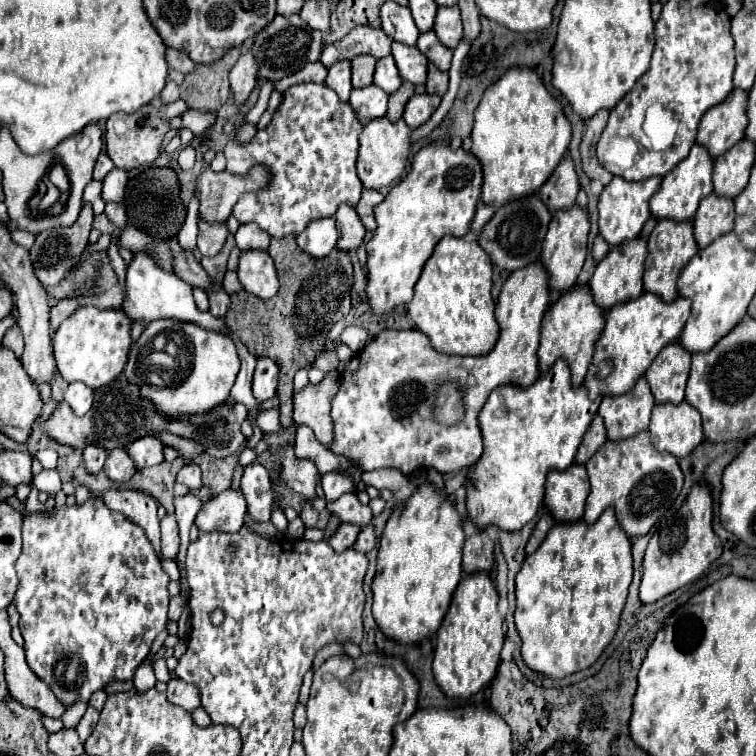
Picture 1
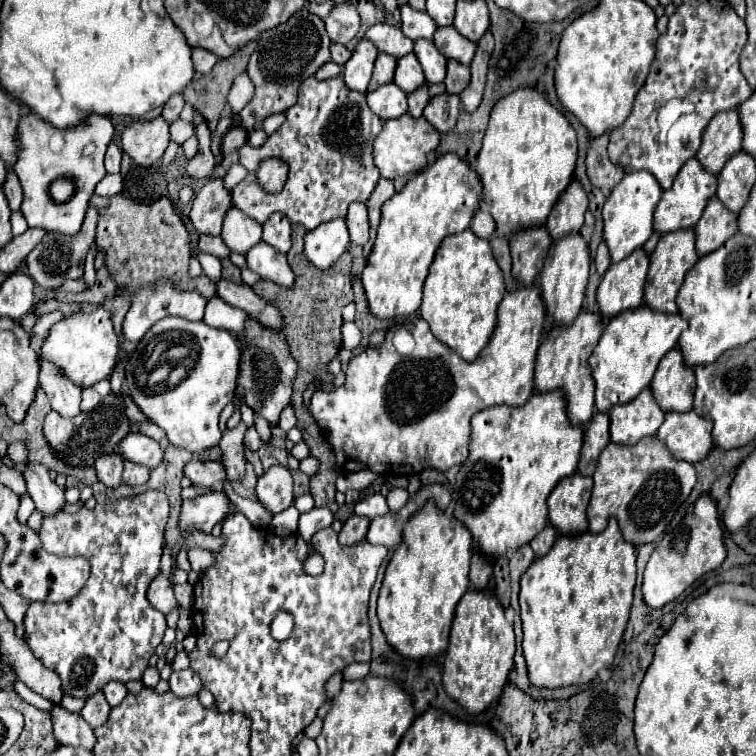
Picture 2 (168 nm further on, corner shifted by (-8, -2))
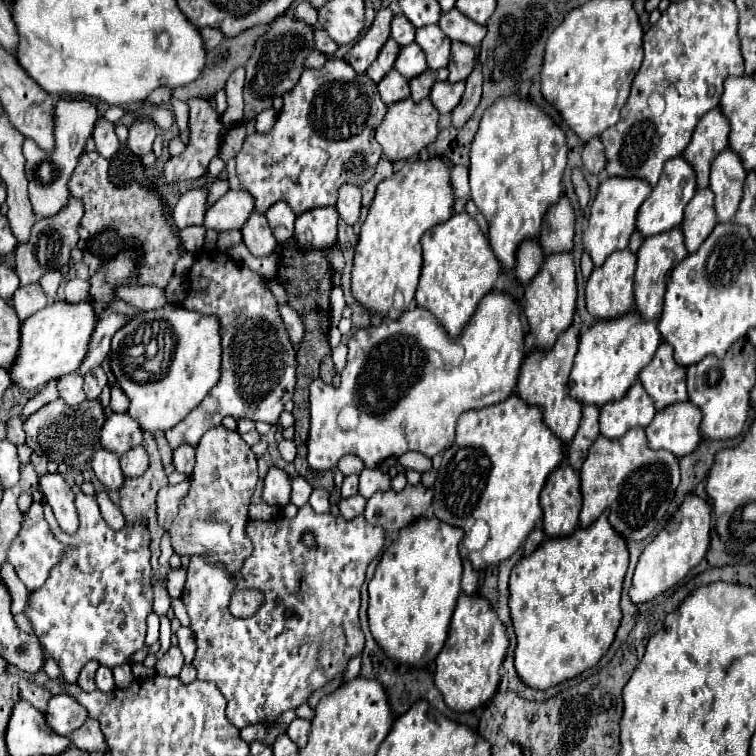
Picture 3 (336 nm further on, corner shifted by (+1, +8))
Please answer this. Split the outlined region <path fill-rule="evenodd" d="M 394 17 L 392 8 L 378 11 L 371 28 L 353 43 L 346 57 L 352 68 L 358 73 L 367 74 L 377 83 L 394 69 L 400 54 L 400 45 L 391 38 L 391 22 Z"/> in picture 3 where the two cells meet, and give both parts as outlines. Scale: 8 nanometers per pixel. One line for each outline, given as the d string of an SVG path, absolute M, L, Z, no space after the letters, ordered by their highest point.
M387 7L378 11L368 32L362 34L351 46L346 59L358 73L368 70L370 64L379 56L380 49L391 38L391 22L394 17L392 8Z
M390 38L387 40L384 47L380 49L379 56L370 64L365 74L374 82L380 82L390 70L394 69L398 55L400 54L400 45L396 40Z

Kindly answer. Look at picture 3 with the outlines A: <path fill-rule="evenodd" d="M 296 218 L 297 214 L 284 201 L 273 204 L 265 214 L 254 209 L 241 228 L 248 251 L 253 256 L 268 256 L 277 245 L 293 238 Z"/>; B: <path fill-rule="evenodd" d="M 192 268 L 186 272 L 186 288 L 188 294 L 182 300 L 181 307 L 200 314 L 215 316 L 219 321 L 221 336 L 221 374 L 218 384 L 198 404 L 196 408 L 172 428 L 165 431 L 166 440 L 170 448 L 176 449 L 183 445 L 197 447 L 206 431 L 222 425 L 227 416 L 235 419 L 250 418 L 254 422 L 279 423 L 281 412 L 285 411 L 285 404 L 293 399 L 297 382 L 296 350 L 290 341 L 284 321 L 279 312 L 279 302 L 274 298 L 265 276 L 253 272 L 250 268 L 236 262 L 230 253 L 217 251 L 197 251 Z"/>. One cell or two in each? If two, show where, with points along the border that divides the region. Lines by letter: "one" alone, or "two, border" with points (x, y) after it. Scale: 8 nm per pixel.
A: two, border (265, 214), (267, 224), (279, 243)
B: one

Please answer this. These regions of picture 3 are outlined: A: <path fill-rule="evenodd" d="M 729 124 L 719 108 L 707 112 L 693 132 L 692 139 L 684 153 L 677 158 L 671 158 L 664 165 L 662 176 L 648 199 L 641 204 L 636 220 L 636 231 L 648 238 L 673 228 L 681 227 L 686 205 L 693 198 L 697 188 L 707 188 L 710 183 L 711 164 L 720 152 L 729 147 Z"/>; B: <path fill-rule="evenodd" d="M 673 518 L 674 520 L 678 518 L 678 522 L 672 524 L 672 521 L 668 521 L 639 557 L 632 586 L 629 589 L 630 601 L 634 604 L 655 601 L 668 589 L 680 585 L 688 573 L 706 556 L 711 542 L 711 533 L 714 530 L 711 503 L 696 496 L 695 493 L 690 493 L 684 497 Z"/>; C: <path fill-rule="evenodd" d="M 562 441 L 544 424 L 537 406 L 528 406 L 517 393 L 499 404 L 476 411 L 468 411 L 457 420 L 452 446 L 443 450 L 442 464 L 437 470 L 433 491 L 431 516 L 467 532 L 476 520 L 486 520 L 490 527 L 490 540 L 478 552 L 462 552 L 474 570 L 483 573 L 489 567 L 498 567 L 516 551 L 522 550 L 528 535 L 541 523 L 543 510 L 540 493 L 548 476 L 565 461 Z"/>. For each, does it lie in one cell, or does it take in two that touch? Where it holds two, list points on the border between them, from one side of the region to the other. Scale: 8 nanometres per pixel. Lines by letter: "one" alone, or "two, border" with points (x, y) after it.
A: two, border (681, 155), (691, 166), (695, 174), (697, 187)
B: one
C: one

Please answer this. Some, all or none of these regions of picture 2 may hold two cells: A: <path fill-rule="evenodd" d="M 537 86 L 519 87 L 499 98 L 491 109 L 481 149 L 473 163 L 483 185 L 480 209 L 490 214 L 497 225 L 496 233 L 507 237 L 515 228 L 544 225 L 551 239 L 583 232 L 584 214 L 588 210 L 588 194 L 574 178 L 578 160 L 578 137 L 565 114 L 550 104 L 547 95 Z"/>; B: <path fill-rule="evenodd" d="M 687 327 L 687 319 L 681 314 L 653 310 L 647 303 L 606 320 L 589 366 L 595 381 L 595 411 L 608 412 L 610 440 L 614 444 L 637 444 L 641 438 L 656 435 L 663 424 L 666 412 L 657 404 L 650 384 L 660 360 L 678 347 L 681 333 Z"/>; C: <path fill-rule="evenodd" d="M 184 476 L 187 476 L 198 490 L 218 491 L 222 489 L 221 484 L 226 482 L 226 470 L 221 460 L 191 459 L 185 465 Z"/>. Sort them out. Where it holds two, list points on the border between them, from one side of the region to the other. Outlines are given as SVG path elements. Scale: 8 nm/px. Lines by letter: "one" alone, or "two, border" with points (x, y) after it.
A: two, border (573, 177), (558, 195), (545, 219), (544, 225)
B: two, border (649, 387), (645, 387), (633, 399), (613, 405), (607, 411)
C: one

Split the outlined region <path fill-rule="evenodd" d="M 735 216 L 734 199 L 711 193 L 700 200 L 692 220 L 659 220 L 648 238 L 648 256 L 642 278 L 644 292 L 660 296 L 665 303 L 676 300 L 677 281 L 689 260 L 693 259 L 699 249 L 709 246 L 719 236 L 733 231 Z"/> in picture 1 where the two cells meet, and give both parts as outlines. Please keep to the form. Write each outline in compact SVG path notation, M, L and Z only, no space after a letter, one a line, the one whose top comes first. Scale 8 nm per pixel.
M711 193L700 200L692 219L694 237L699 249L709 246L719 236L733 231L735 216L732 198Z
M661 219L648 238L648 256L644 265L643 290L661 297L665 303L678 298L677 281L689 260L697 254L699 246L694 237L692 220L676 222Z

